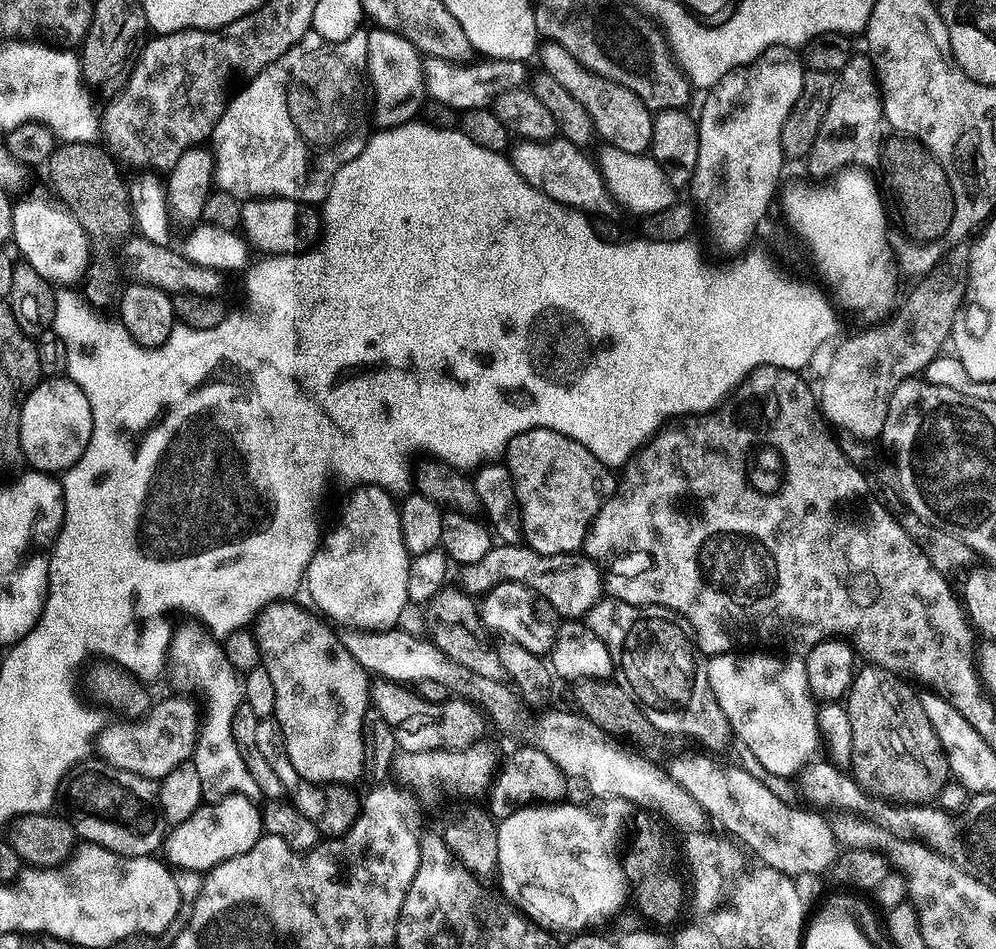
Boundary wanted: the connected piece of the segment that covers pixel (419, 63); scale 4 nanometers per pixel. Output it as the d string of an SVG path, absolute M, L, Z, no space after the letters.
M379 26L373 27L371 31L368 32L368 66L370 69L370 116L374 121L375 127L377 129L383 130L385 128L397 128L403 124L413 123L417 119L416 116L420 112L420 107L425 107L426 97L428 96L428 87L424 84L424 61L425 57L414 45L409 42L406 38L402 38L402 34L397 32L391 32L388 28L381 28Z

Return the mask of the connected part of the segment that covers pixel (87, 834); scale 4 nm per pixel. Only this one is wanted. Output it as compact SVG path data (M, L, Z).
M89 758L64 775L58 804L77 837L123 856L150 856L163 845L166 821L162 814L160 785L150 778L130 774L99 758Z

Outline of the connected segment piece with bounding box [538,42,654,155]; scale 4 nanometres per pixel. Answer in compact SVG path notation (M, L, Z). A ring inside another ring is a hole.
M544 42L538 48L538 61L542 67L543 75L554 78L554 82L561 84L564 89L577 100L582 102L586 114L596 127L597 137L605 145L628 151L630 154L644 154L652 147L652 118L653 111L640 101L638 94L626 90L621 84L614 84L609 80L601 80L593 75L576 61L562 46L551 42Z

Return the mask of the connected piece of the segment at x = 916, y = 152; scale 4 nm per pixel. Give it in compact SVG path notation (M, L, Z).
M892 134L889 137L889 140L883 141L878 168L884 171L884 184L896 207L899 231L908 228L912 236L928 240L928 236L936 236L944 224L949 224L948 212L952 212L952 200L948 200L950 182L942 166L929 154L924 144L903 134Z

